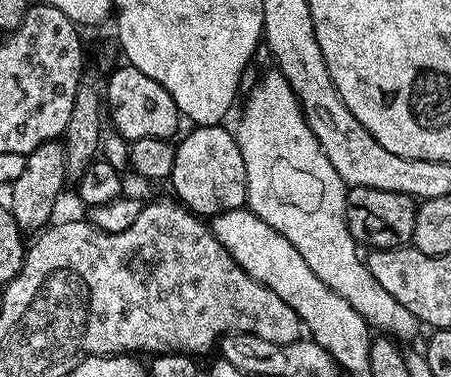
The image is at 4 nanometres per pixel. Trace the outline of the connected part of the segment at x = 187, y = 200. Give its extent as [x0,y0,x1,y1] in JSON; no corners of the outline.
[168,124,247,219]

